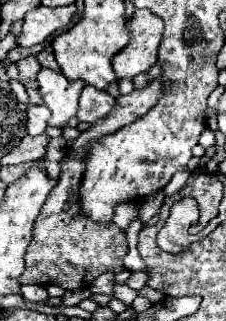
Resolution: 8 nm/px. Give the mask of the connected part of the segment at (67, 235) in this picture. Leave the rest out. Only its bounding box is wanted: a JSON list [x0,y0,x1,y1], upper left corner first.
[20,79,162,289]

